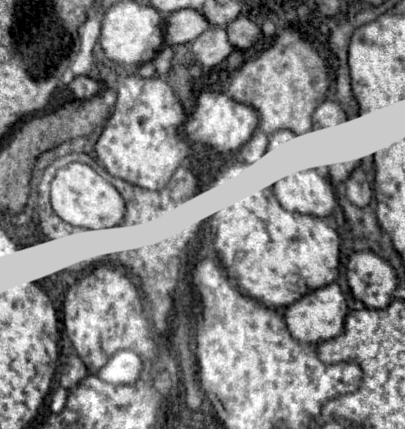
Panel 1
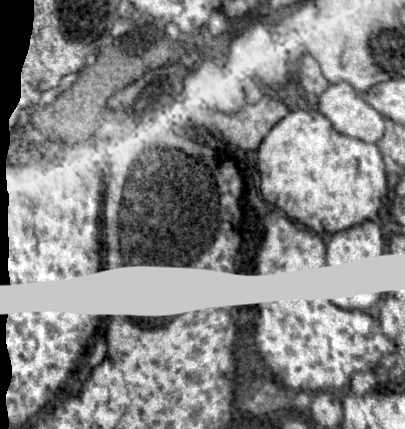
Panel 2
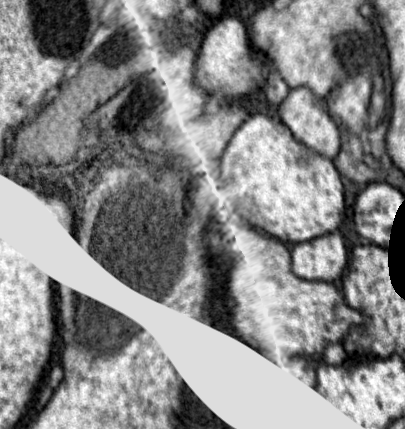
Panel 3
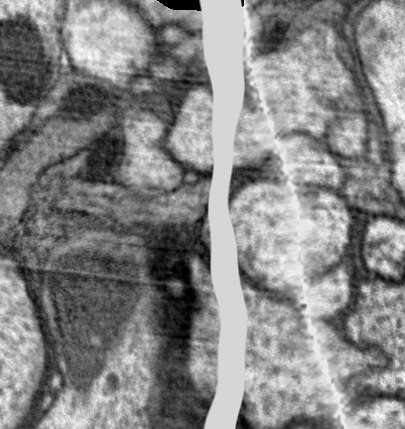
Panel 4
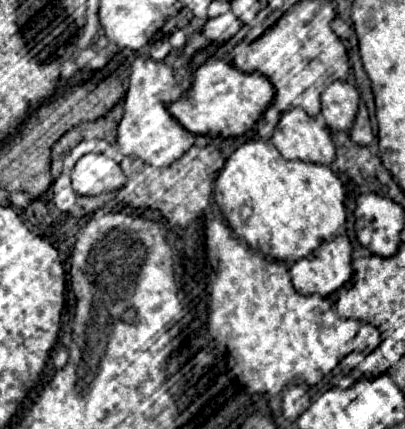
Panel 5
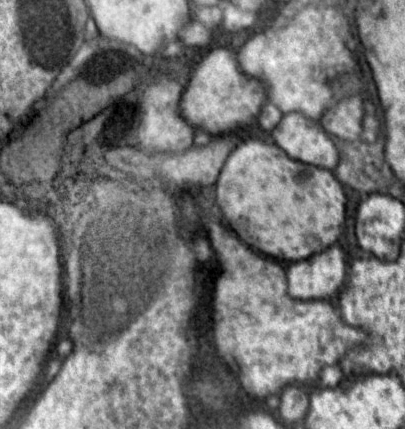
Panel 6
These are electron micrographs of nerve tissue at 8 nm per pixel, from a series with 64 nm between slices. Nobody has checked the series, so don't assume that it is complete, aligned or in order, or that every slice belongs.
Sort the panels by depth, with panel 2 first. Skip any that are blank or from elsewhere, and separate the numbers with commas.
2, 3, 6, 4, 5, 1

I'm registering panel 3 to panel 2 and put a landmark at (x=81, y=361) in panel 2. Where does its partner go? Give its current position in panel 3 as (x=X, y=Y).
(x=38, y=391)

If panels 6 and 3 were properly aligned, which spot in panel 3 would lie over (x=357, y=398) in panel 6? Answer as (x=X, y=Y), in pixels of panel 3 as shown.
(x=360, y=381)

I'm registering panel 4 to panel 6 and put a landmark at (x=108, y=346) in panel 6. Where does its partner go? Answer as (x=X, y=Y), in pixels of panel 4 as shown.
(x=91, y=382)

